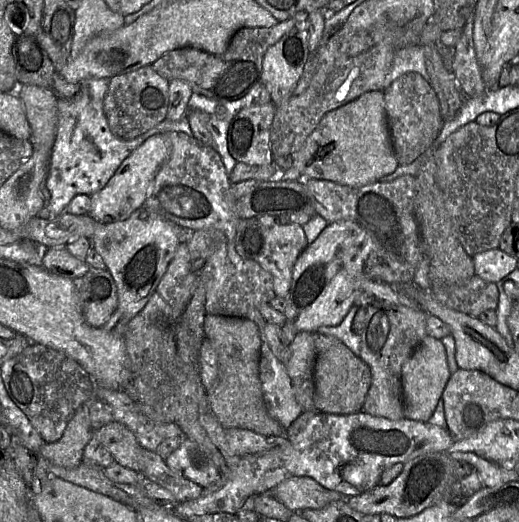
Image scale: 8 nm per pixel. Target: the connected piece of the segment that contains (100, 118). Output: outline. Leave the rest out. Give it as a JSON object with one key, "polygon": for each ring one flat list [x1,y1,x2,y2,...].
{"polygon":[[89,78,78,84,78,93,69,99,57,98,58,121,55,140,51,150,46,186,50,201,44,205,49,212,48,220,65,212,70,201,79,194,92,195,102,189,120,164,148,138,159,133,181,132,191,134,187,116,180,120,165,118,151,130,132,139,123,140,110,130,104,113,104,98,109,78]]}

